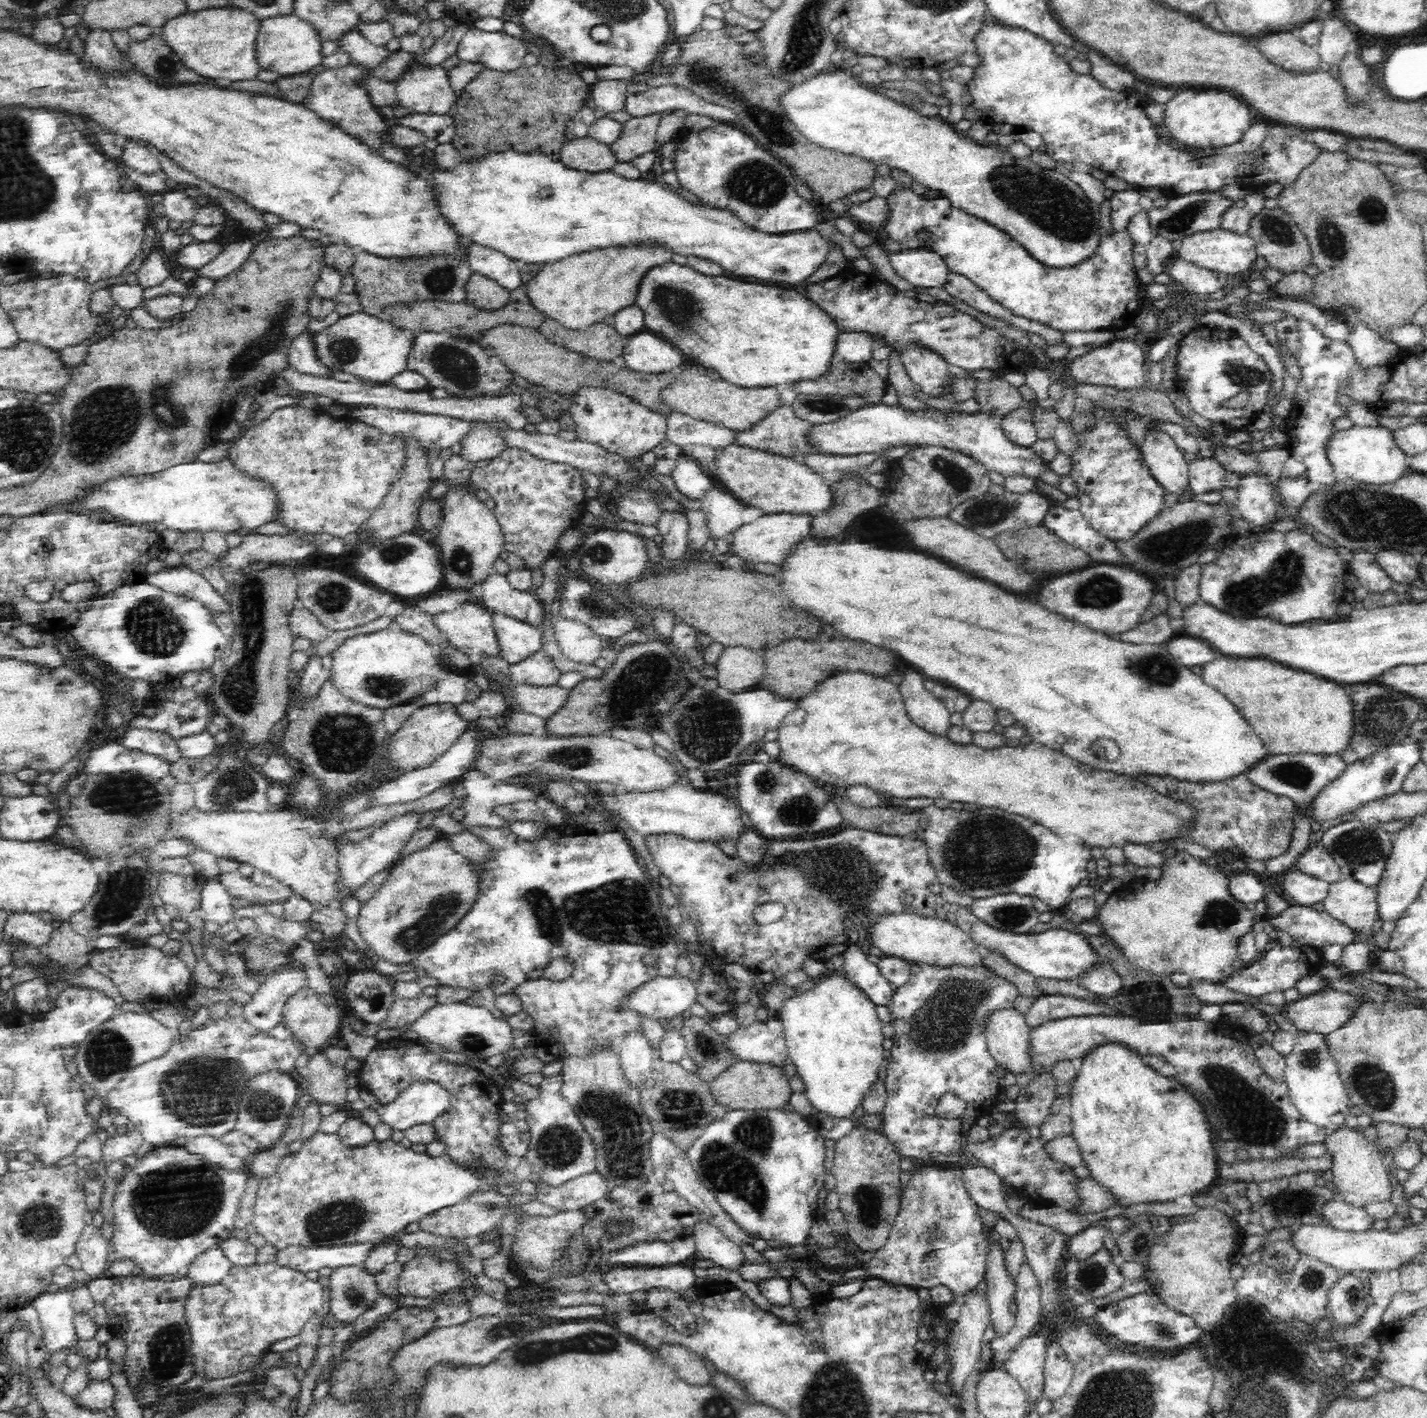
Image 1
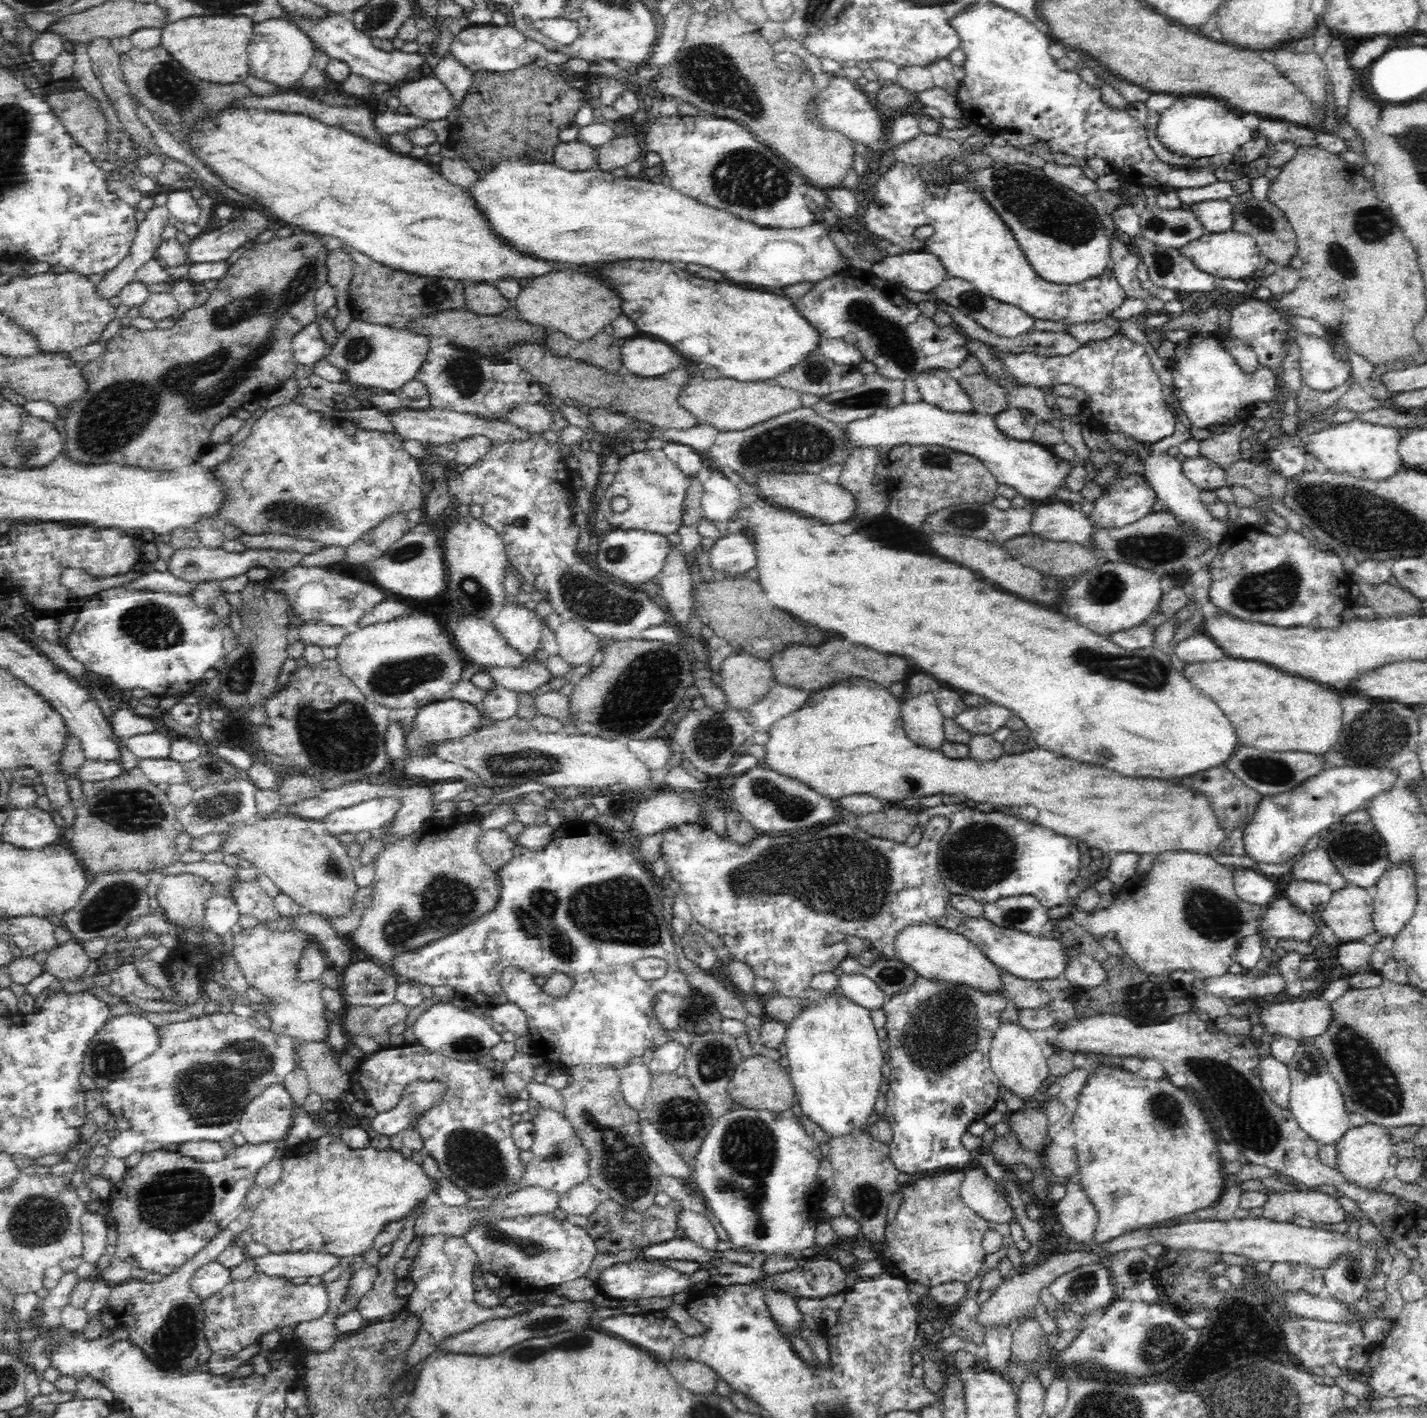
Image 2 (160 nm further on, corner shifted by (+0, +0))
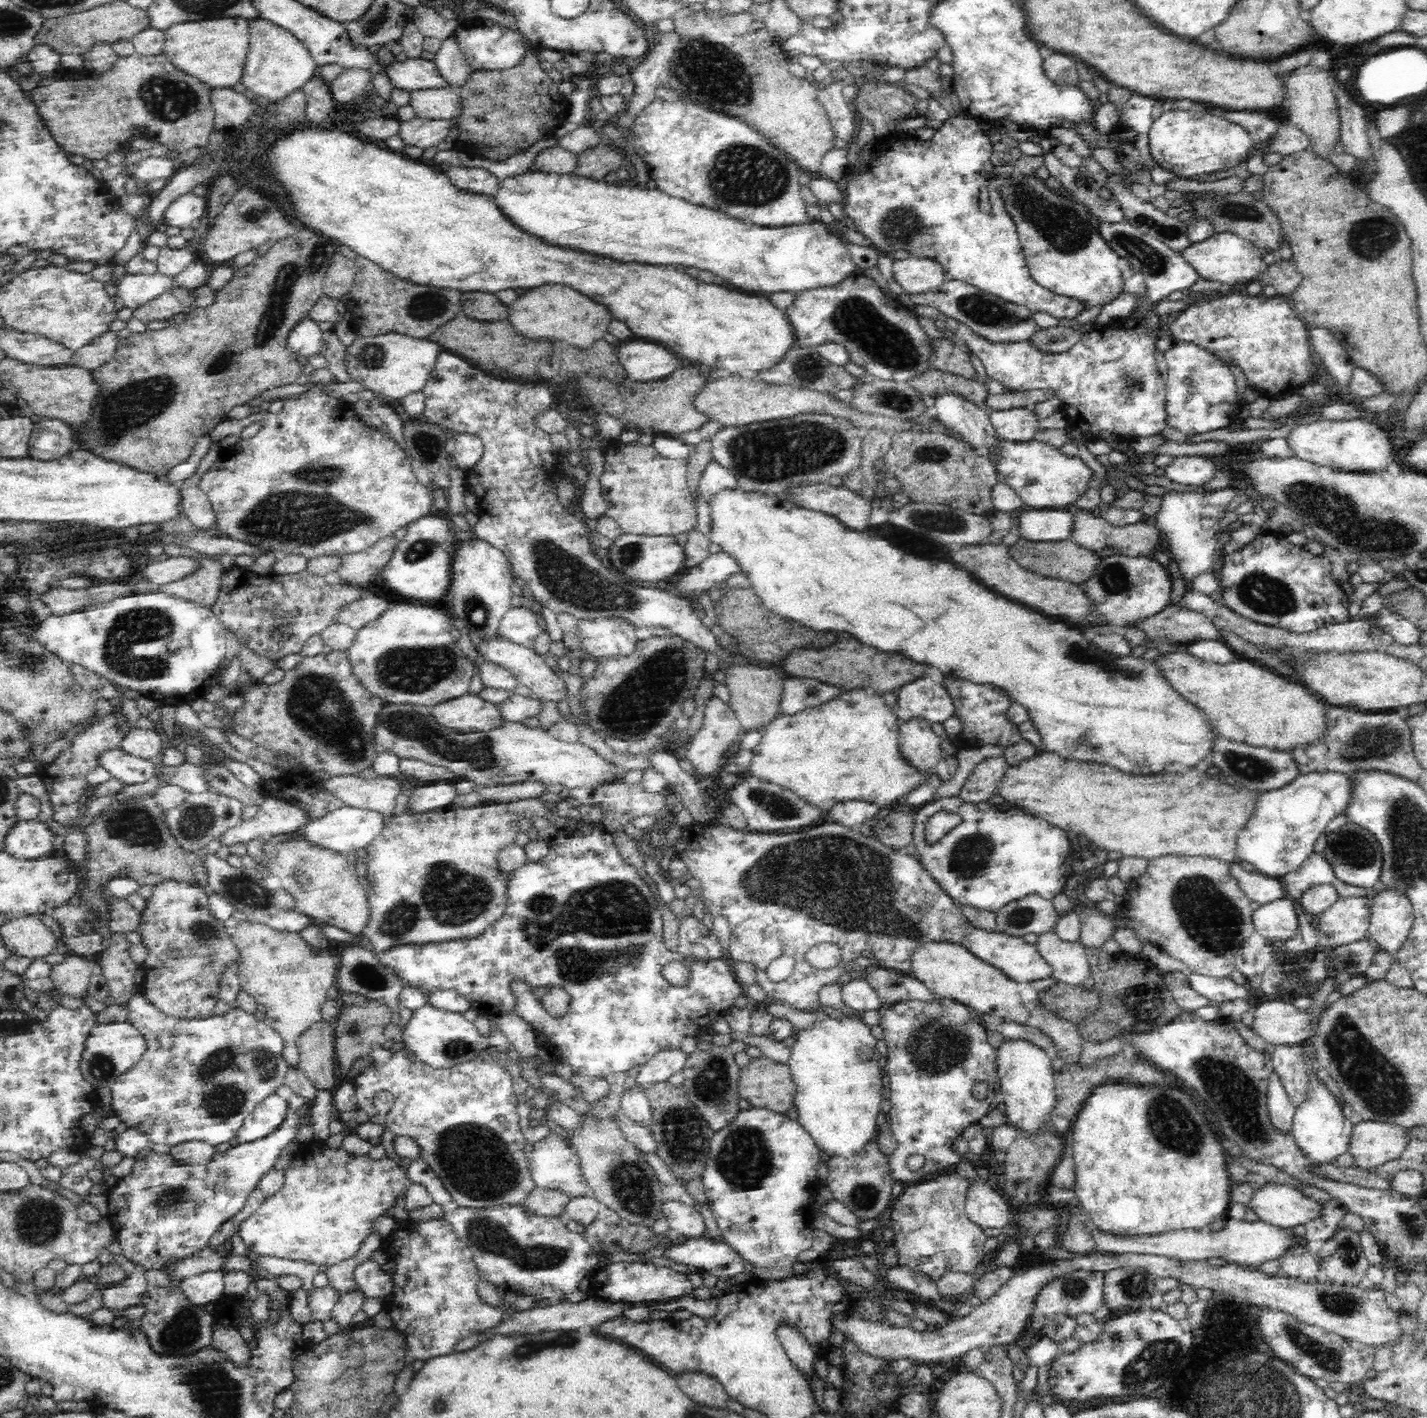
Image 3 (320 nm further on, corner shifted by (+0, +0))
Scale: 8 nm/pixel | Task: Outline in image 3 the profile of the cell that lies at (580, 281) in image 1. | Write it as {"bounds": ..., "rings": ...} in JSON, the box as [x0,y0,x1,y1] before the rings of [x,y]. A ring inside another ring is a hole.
{"bounds":[508,284,612,348],"rings":[[[542,284],[530,288],[508,305],[508,317],[518,333],[530,336],[542,336],[540,339],[562,340],[576,348],[589,348],[595,340],[602,339],[612,322],[612,312],[604,304],[592,300],[590,296],[578,292],[578,289],[566,284]]]}

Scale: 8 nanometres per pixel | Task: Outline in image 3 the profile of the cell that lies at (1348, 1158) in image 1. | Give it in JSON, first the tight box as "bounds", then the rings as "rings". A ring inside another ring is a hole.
{"bounds":[1347,1121,1410,1173],"rings":[[[1360,1121],[1353,1126],[1347,1151],[1353,1158],[1353,1165],[1362,1172],[1374,1173],[1376,1168],[1389,1160],[1394,1160],[1410,1140],[1404,1128],[1388,1122]]]}

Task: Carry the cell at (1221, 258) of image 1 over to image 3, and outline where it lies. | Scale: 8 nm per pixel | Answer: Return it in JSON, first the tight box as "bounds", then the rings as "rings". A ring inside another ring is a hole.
{"bounds":[1180,232,1264,285],"rings":[[[1233,232],[1214,233],[1204,240],[1192,243],[1180,253],[1203,279],[1222,281],[1229,285],[1258,279],[1262,264],[1264,264],[1263,250],[1259,249],[1252,241],[1245,240]]]}

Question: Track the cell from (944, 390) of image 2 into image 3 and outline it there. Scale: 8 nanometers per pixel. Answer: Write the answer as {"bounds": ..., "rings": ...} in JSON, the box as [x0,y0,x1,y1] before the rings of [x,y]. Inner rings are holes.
{"bounds":[933,392,998,458],"rings":[[[938,392],[933,397],[936,404],[933,411],[937,419],[956,429],[961,440],[970,442],[982,456],[989,458],[989,451],[986,450],[998,439],[990,413],[954,392]]]}

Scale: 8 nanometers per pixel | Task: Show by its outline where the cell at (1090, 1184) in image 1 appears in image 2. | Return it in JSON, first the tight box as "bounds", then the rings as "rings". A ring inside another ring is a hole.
{"bounds":[1054,1182,1099,1244],"rings":[[[1066,1182],[1066,1186],[1066,1195],[1054,1204],[1058,1220],[1072,1241],[1087,1244],[1099,1220],[1098,1209],[1080,1182]]]}

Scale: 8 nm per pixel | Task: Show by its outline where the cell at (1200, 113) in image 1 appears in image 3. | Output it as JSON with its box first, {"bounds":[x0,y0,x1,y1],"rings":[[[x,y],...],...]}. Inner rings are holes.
{"bounds":[1148,109,1258,179],"rings":[[[1170,109],[1154,120],[1148,138],[1152,156],[1161,168],[1190,179],[1245,163],[1246,155],[1251,156],[1258,145],[1250,134],[1242,125],[1210,110]]]}

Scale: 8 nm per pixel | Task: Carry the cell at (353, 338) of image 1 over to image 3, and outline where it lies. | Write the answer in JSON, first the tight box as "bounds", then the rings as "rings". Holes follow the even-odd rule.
{"bounds":[346,332,442,403],"rings":[[[356,332],[354,344],[347,348],[346,371],[350,374],[351,381],[360,382],[365,389],[374,391],[380,398],[398,403],[412,392],[423,391],[442,350],[437,342],[426,337],[413,337],[397,332],[375,335]]]}

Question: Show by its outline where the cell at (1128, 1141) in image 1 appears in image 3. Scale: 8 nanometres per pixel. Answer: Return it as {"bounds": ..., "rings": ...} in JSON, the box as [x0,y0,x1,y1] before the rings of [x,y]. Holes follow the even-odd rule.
{"bounds":[1071,1081,1232,1236],"rings":[[[1108,1081],[1095,1086],[1085,1098],[1082,1110],[1078,1112],[1071,1126],[1073,1138],[1073,1159],[1075,1162],[1075,1198],[1080,1201],[1090,1220],[1098,1230],[1118,1236],[1136,1236],[1146,1233],[1164,1232],[1170,1229],[1196,1228],[1208,1229],[1208,1225],[1216,1218],[1227,1217],[1232,1201],[1230,1200],[1231,1184],[1227,1173],[1228,1153],[1224,1150],[1218,1136],[1208,1128],[1204,1114],[1198,1112],[1196,1104],[1192,1102],[1190,1094],[1184,1092],[1181,1086],[1144,1085],[1136,1083],[1122,1083],[1122,1081]]]}

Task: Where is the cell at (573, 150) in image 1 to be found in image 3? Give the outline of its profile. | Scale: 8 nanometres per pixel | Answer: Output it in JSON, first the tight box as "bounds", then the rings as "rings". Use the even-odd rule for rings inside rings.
{"bounds":[528,144,580,174],"rings":[[[558,144],[540,151],[528,170],[540,169],[540,171],[549,173],[570,174],[574,173],[578,165],[580,165],[579,154],[571,152]]]}

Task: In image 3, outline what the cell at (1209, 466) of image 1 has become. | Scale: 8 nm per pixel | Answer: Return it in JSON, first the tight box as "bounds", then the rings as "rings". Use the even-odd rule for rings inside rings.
{"bounds":[1166,456,1216,487],"rings":[[[1177,456],[1166,467],[1166,477],[1180,484],[1201,487],[1216,474],[1216,464],[1203,456]]]}

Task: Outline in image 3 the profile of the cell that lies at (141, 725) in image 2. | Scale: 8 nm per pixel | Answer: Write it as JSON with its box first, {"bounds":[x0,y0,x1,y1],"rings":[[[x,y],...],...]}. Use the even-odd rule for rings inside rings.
{"bounds":[38,708,128,828],"rings":[[[115,708],[107,715],[100,716],[96,719],[80,736],[76,736],[74,746],[64,752],[62,756],[58,756],[56,760],[38,771],[39,778],[42,780],[48,798],[52,803],[54,810],[52,820],[60,822],[64,828],[72,826],[72,824],[79,824],[80,817],[80,795],[87,787],[86,775],[97,767],[95,763],[95,756],[104,749],[111,749],[120,747],[120,744],[127,736],[128,723],[126,719],[120,714],[118,708]]]}

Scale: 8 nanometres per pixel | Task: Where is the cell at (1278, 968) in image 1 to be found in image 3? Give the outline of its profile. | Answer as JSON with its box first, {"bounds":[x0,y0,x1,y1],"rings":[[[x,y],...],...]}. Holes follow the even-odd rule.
{"bounds":[1184,974,1252,1005],"rings":[[[1190,974],[1184,979],[1194,990],[1216,1005],[1232,1000],[1246,1000],[1252,996],[1248,984],[1238,984],[1231,977],[1218,979],[1212,976]]]}

